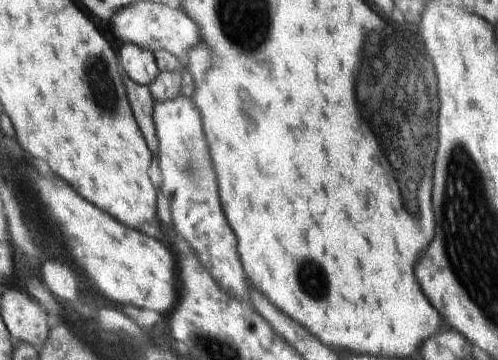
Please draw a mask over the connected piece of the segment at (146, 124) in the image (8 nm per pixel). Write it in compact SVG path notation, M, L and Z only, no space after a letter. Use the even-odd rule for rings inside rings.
M123 73L124 86L129 98L129 103L135 116L135 121L141 130L141 135L153 153L157 157L157 131L153 123L153 99L149 93L149 86L137 85Z

